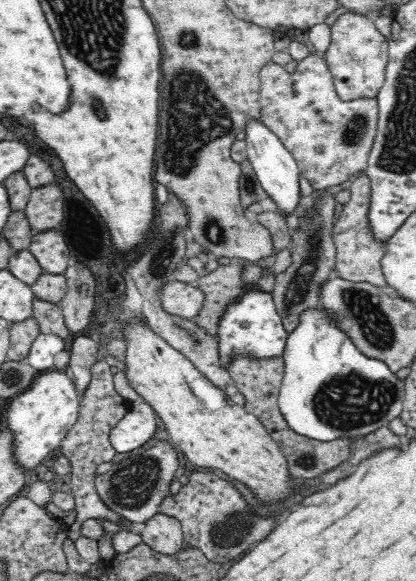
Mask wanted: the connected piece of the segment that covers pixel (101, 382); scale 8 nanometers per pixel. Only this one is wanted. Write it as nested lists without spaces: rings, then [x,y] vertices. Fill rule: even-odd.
[[[103,355],[91,367],[91,382],[85,390],[85,396],[80,399],[80,411],[75,426],[69,431],[63,445],[57,454],[63,454],[71,461],[71,473],[67,478],[74,496],[74,510],[77,511],[75,521],[69,527],[69,539],[73,542],[81,537],[81,525],[89,518],[101,521],[106,520],[118,524],[125,531],[136,532],[136,524],[125,519],[101,499],[95,488],[97,466],[102,462],[111,462],[117,454],[115,447],[110,442],[110,430],[119,422],[119,419],[129,410],[130,403],[117,393],[113,385],[113,373]]]

